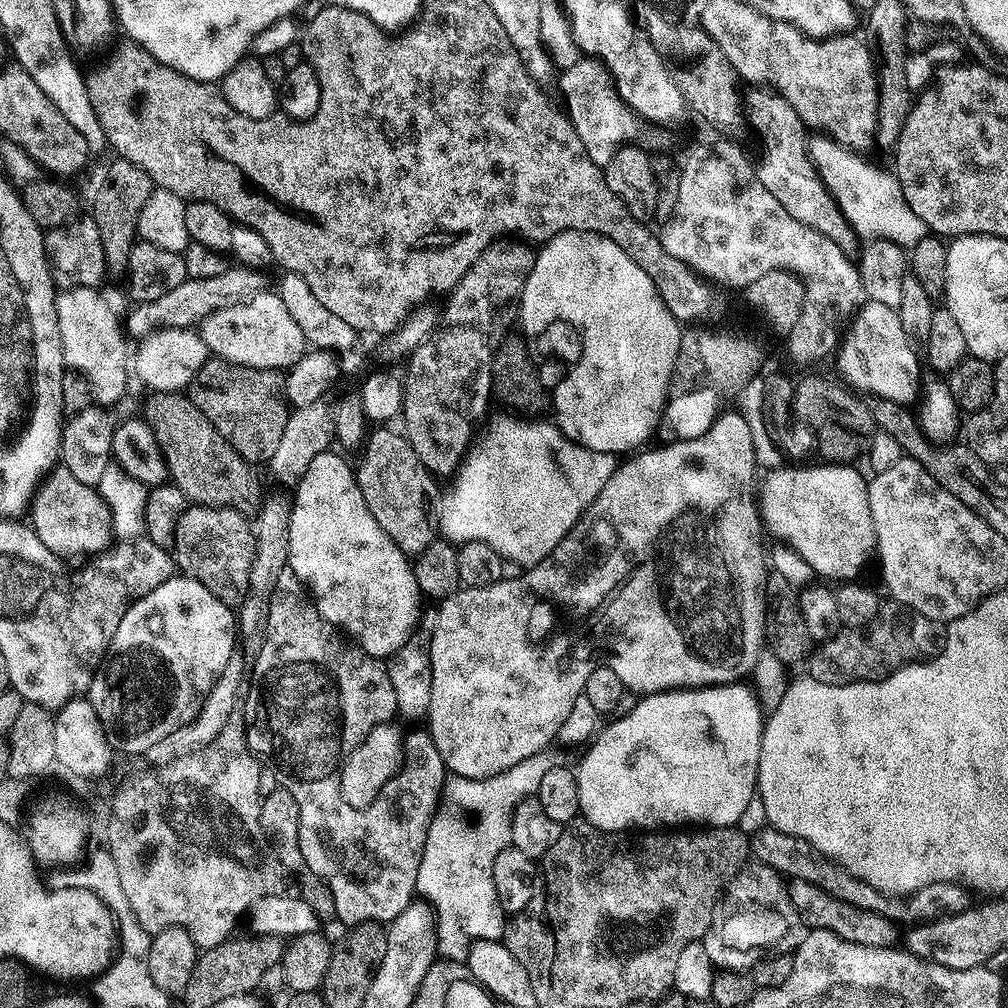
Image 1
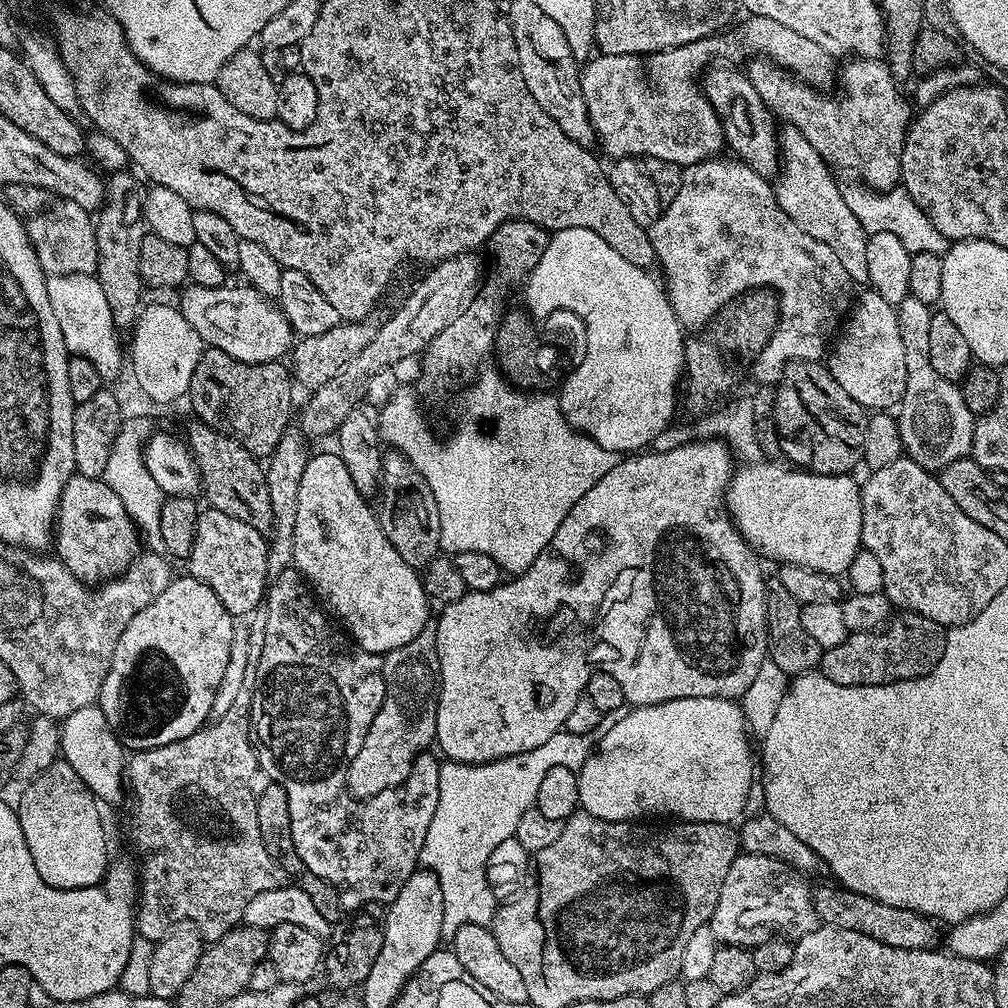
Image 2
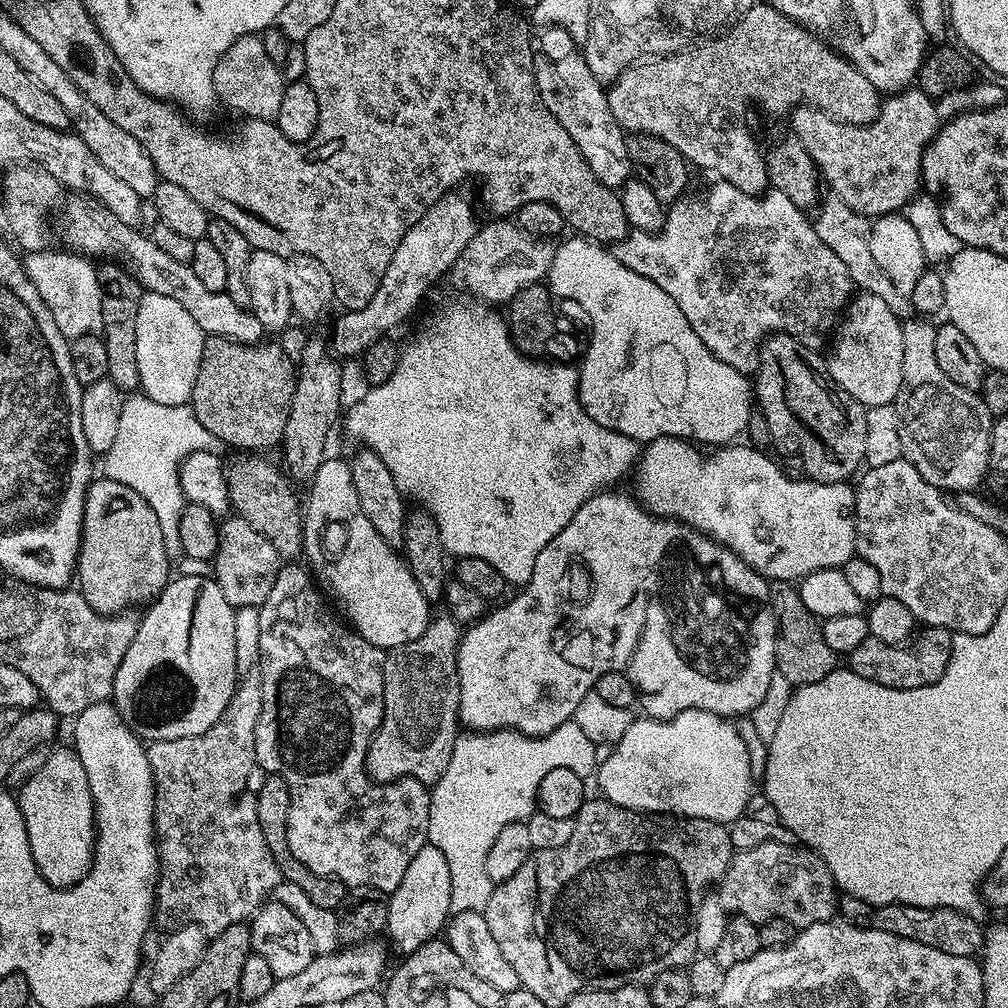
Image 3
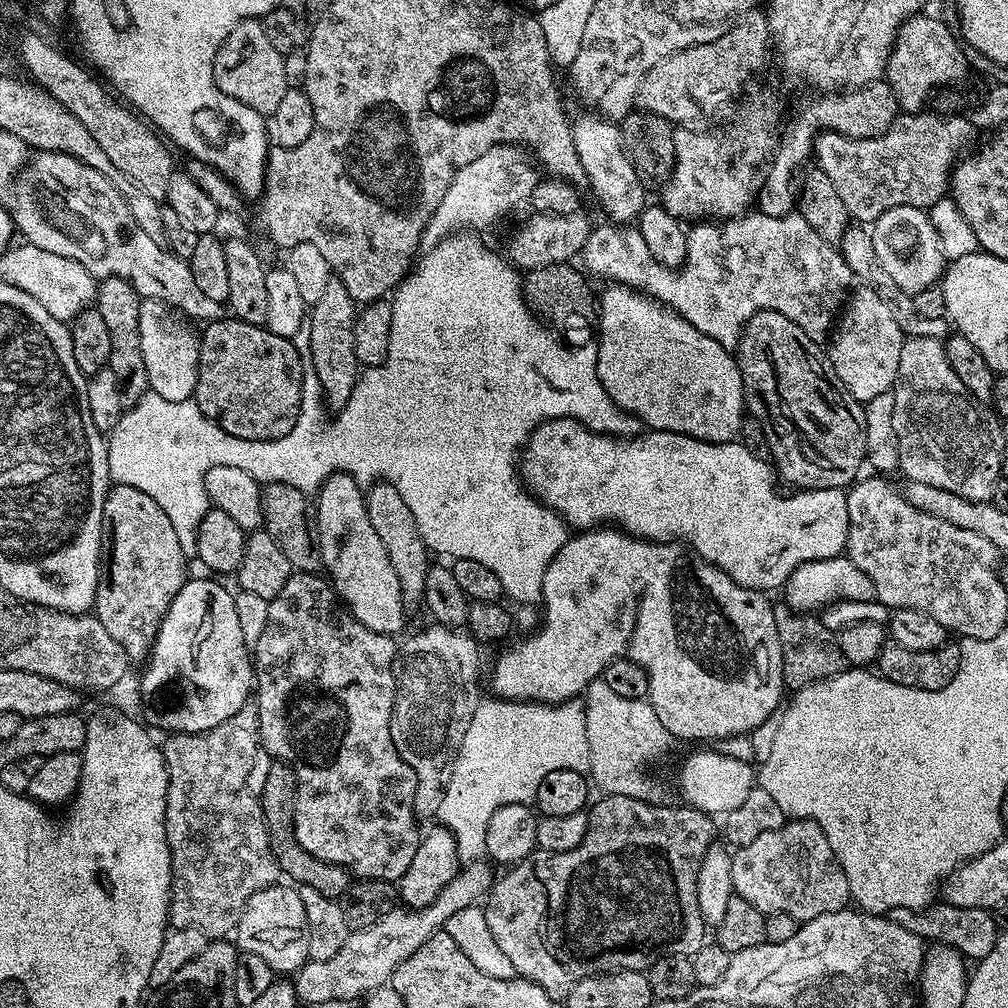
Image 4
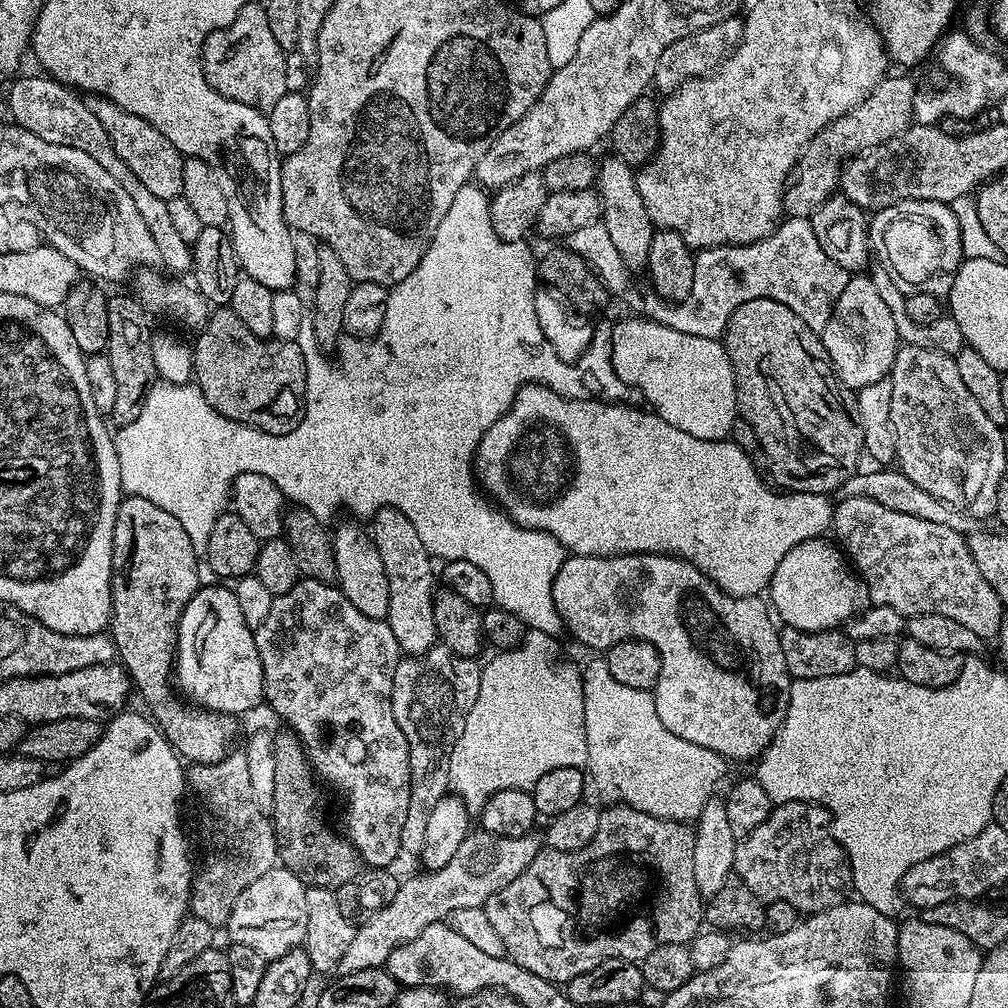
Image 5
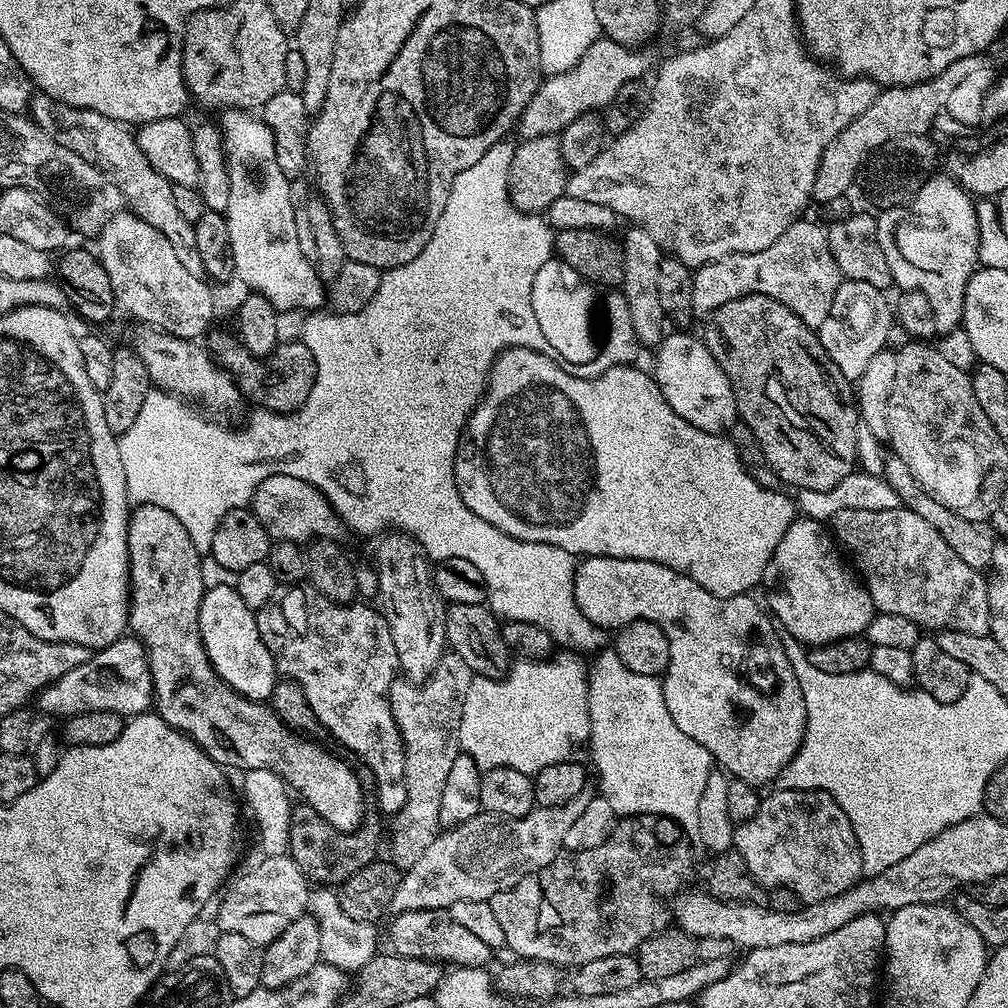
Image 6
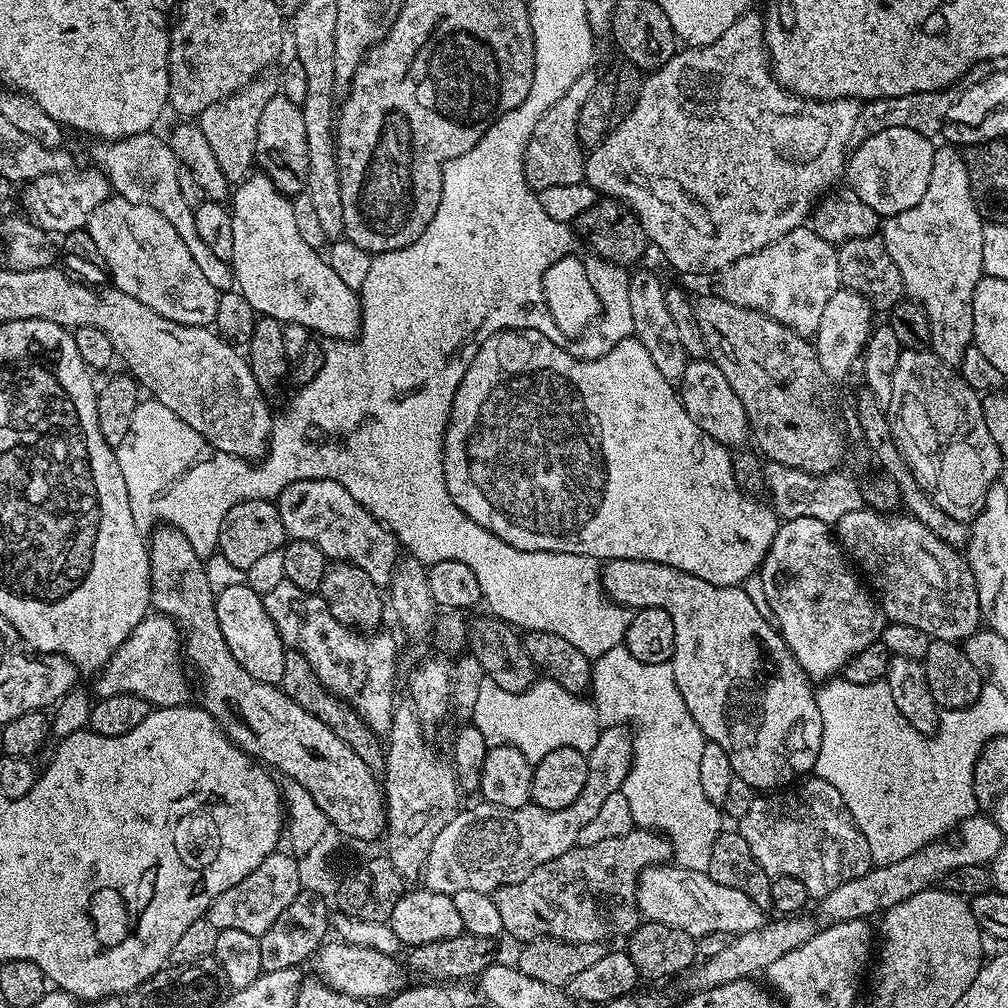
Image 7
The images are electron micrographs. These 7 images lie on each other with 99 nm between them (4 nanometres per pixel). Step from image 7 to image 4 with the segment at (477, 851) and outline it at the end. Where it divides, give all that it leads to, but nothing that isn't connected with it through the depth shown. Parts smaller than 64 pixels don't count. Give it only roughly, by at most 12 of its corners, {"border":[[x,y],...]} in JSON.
{"border":[[468,862],[425,908],[393,906],[295,973],[301,1005],[353,1000],[494,883]]}

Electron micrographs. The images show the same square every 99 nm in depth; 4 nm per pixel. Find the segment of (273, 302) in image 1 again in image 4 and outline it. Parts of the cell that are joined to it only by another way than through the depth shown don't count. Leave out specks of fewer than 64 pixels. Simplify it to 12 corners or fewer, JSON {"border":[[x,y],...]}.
{"border":[[37,151],[14,185],[27,243],[193,321],[225,315],[114,182]]}

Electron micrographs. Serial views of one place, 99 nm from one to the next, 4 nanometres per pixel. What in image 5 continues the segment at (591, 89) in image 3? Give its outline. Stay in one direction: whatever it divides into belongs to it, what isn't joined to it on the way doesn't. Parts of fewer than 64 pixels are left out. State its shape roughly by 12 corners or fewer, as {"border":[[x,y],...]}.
{"border":[[601,159],[602,227],[629,270],[648,267],[654,225],[633,165]]}

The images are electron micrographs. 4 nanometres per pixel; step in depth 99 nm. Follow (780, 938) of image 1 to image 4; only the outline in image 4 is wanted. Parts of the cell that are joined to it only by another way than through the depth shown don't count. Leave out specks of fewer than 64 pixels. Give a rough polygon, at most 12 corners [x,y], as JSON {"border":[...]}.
{"border":[[810,820],[732,852],[732,890],[801,922],[849,907]]}

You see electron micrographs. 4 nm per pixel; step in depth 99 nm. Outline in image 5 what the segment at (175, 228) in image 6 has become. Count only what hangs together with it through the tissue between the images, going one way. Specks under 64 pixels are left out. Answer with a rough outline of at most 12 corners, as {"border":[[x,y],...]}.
{"border":[[47,74],[11,81],[19,127],[74,146],[134,198],[159,263],[191,273],[192,246],[114,150],[73,89]]}

